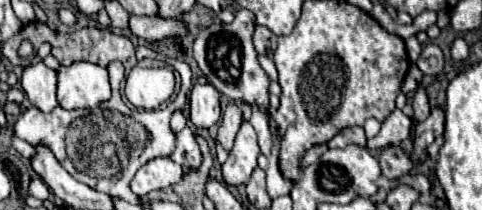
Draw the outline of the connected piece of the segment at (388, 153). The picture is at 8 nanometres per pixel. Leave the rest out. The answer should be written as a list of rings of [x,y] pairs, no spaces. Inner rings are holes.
[[[386,146],[378,158],[382,176],[388,180],[398,180],[400,176],[408,174],[412,168],[412,160],[404,154],[400,146]]]

